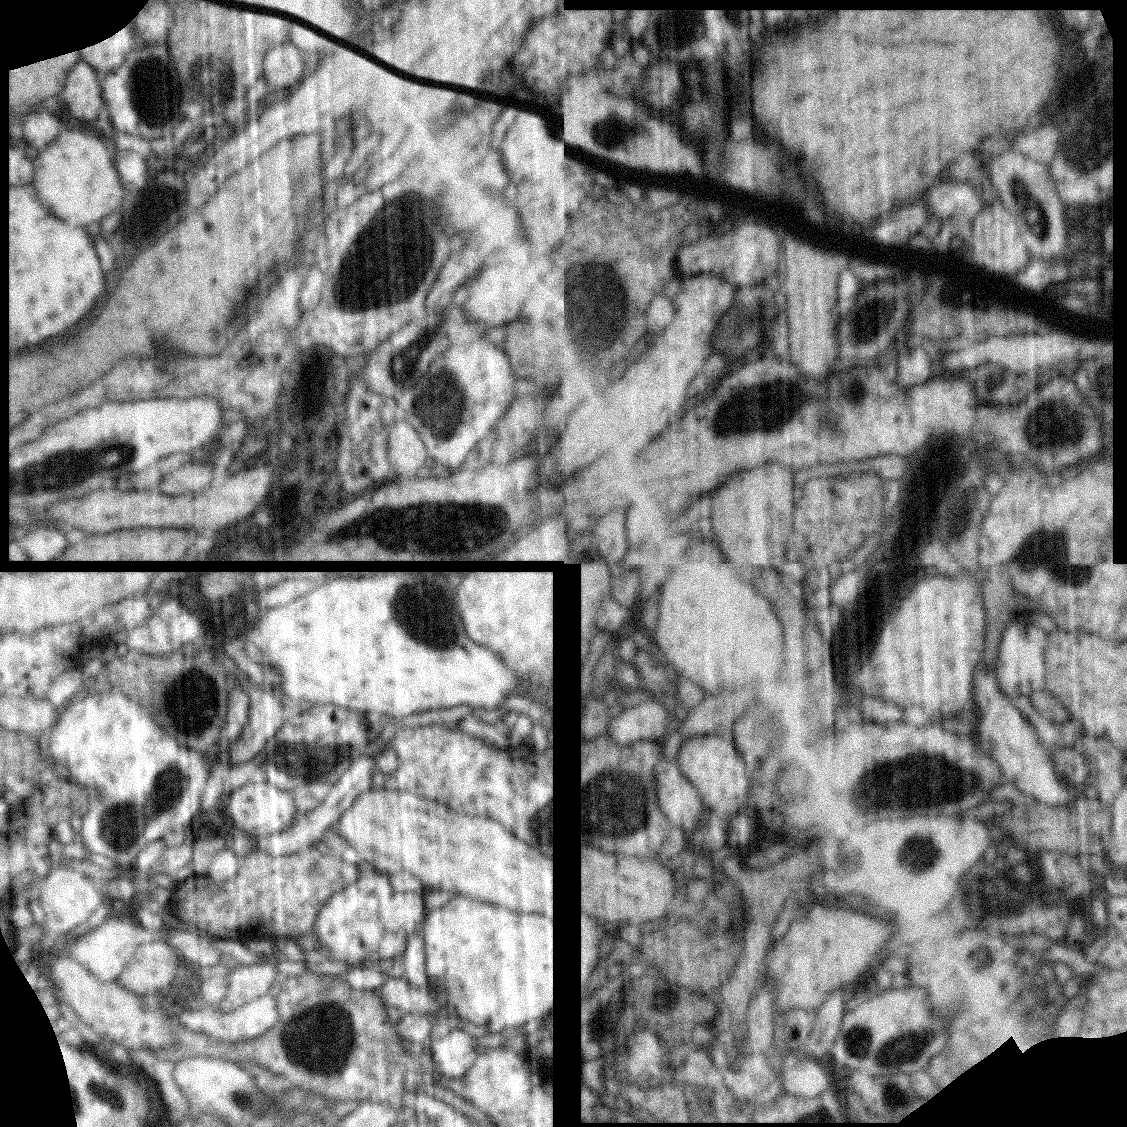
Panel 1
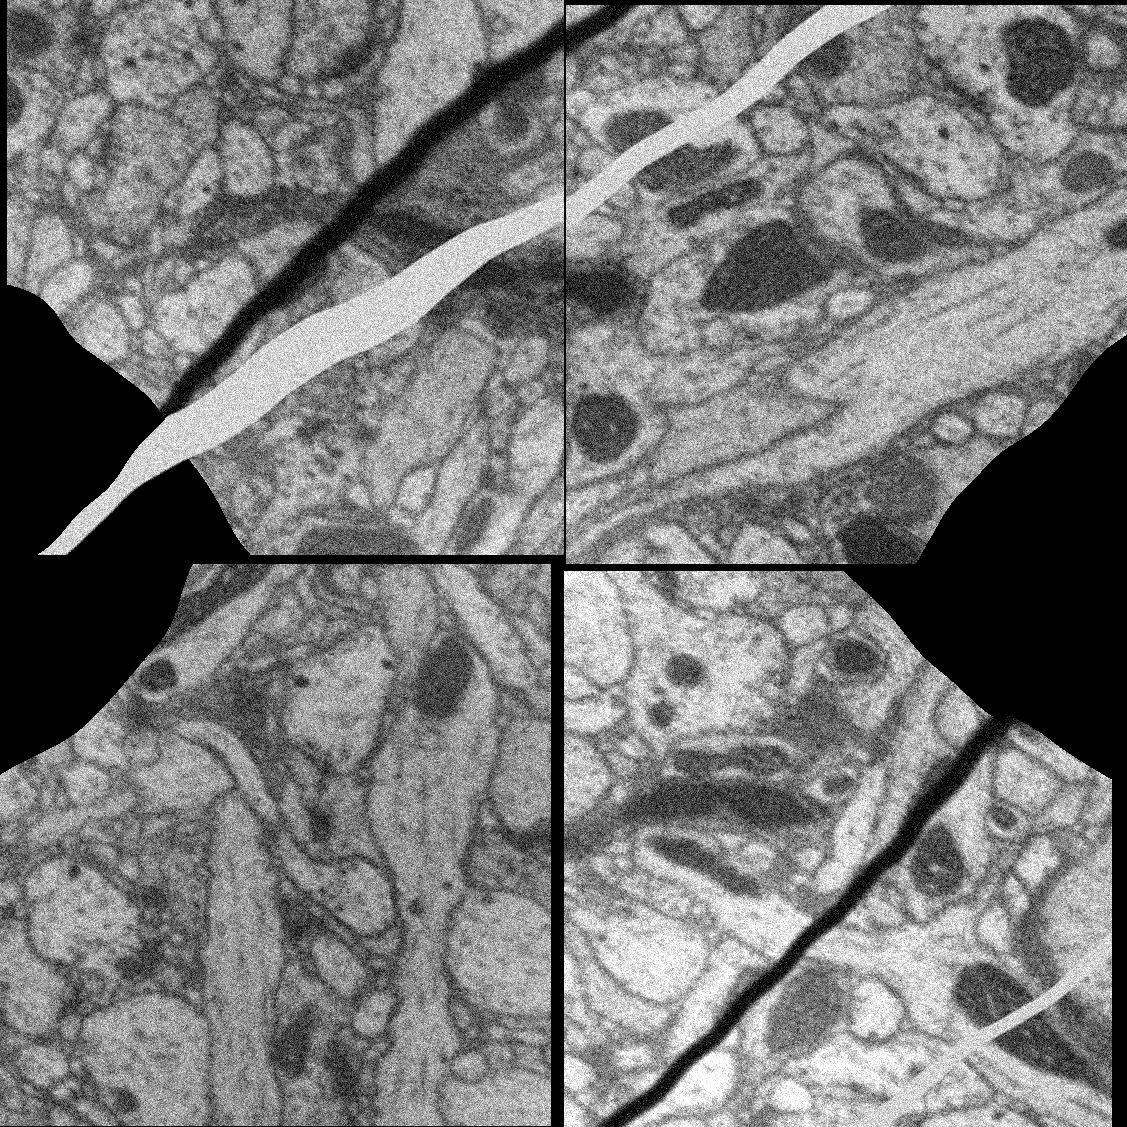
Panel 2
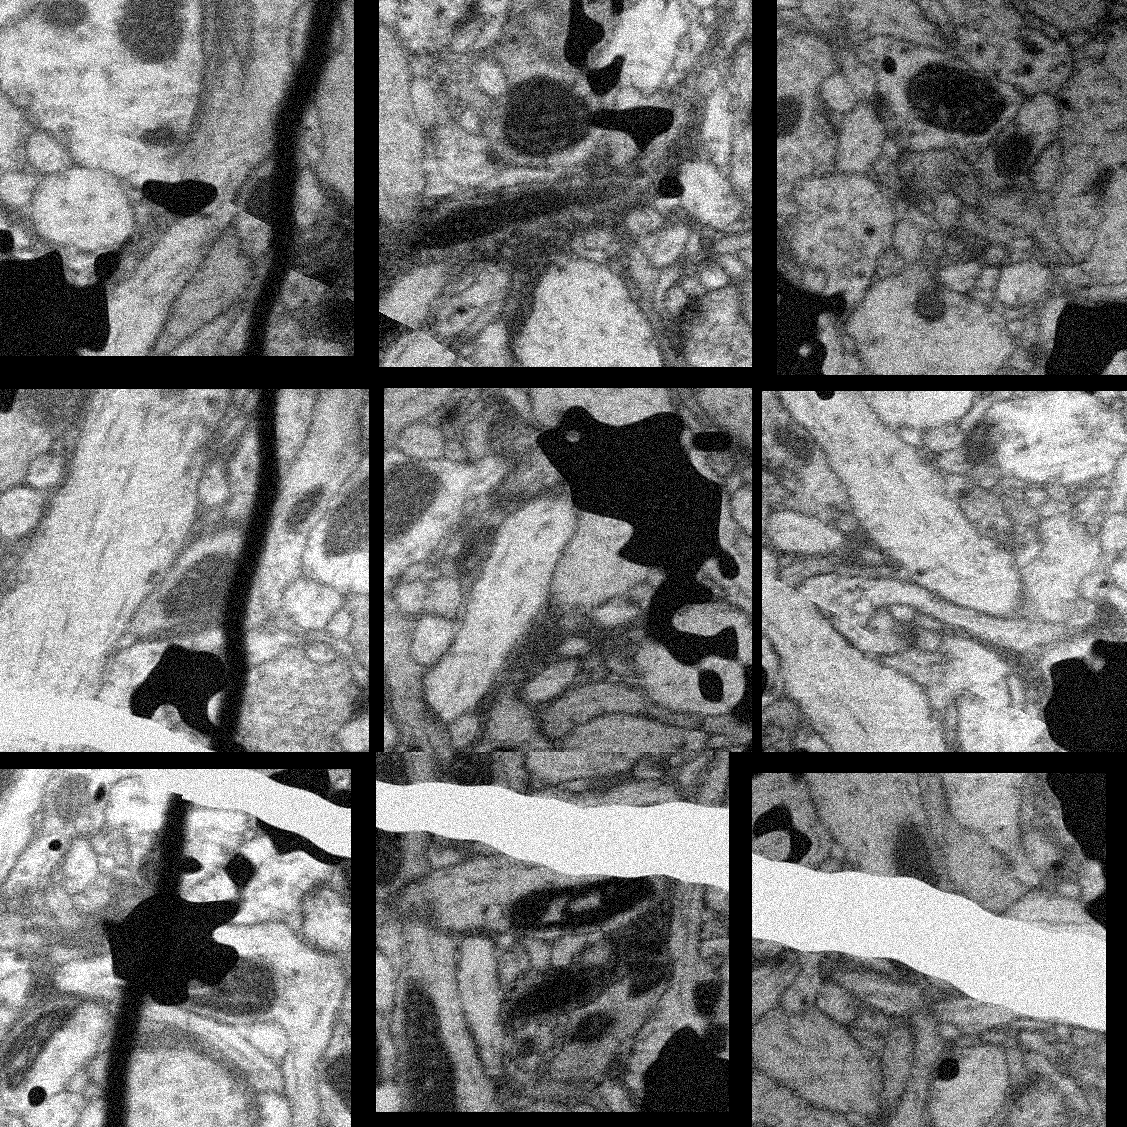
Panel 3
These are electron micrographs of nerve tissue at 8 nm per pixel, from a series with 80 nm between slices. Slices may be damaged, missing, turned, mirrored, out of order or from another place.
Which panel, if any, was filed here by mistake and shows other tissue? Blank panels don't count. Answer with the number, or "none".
none

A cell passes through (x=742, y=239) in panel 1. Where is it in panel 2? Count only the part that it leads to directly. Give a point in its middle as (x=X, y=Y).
(x=877, y=1006)

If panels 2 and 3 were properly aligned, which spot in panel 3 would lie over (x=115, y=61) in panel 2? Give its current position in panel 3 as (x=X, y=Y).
(x=868, y=197)

